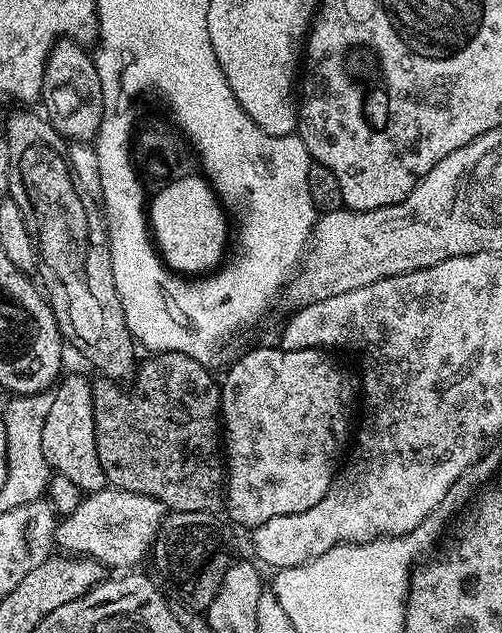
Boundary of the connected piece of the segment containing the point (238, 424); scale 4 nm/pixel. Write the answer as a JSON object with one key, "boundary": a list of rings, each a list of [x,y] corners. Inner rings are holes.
{"boundary":[[[253,348],[243,353],[230,366],[225,380],[220,381],[223,452],[227,457],[227,506],[229,504],[230,514],[239,523],[246,524],[246,529],[255,529],[267,522],[267,518],[279,518],[279,514],[311,510],[311,506],[327,494],[335,466],[340,465],[346,455],[351,440],[349,407],[353,404],[355,384],[329,356],[332,355],[328,351],[319,348]]]}

